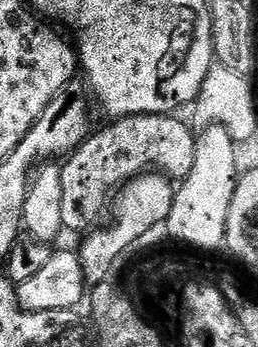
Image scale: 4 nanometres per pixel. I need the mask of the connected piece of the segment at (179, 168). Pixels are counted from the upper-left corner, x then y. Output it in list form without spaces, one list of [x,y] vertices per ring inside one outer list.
[[[172,114],[168,115],[129,115],[126,118],[114,119],[112,123],[109,123],[107,127],[103,128],[102,131],[100,129],[94,130],[92,134],[90,134],[88,139],[85,139],[79,146],[75,148],[73,154],[68,156],[60,164],[61,169],[61,181],[63,183],[63,193],[65,194],[66,199],[63,201],[63,225],[66,229],[74,227],[75,230],[81,231],[80,233],[89,233],[94,230],[102,222],[101,214],[104,213],[105,210],[110,210],[111,200],[116,196],[117,192],[121,190],[122,187],[125,186],[126,182],[130,179],[135,178],[137,175],[142,175],[144,173],[160,173],[170,180],[173,181],[182,181],[185,180],[189,173],[191,173],[191,167],[195,162],[195,153],[196,153],[196,145],[198,136],[195,134],[195,131],[192,126],[188,122],[185,123],[181,119],[173,119]]]

